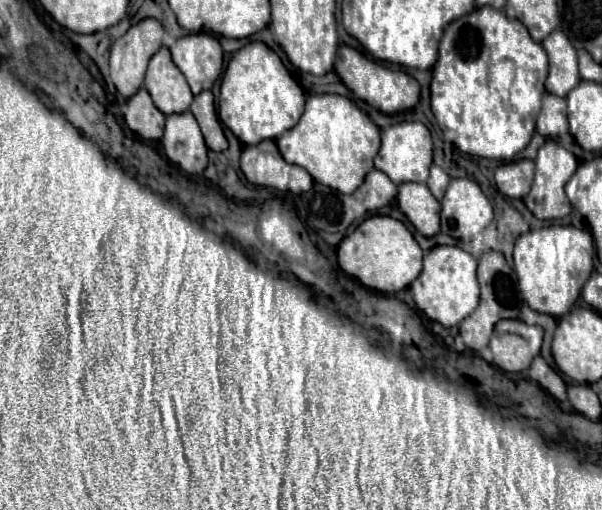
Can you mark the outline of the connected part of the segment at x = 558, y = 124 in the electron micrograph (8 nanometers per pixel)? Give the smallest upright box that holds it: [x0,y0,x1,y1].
[537,93,569,137]

